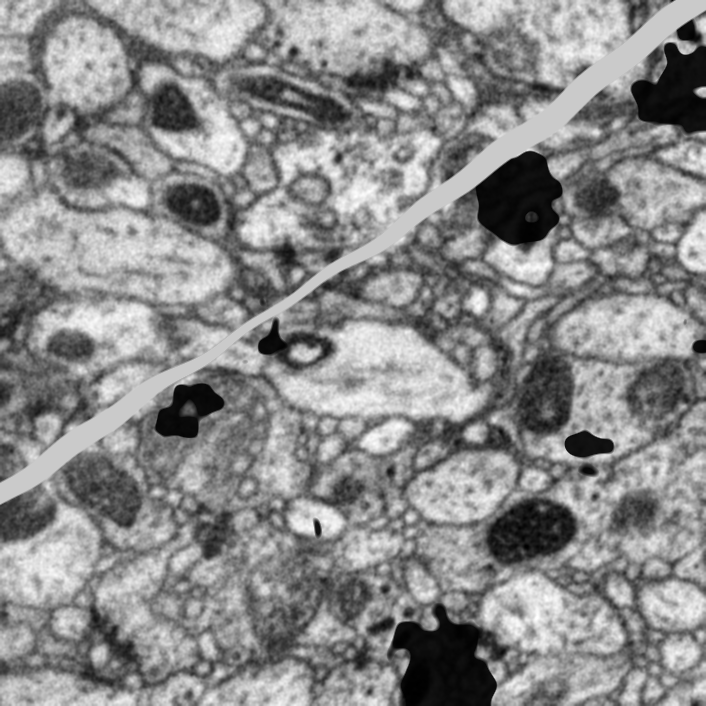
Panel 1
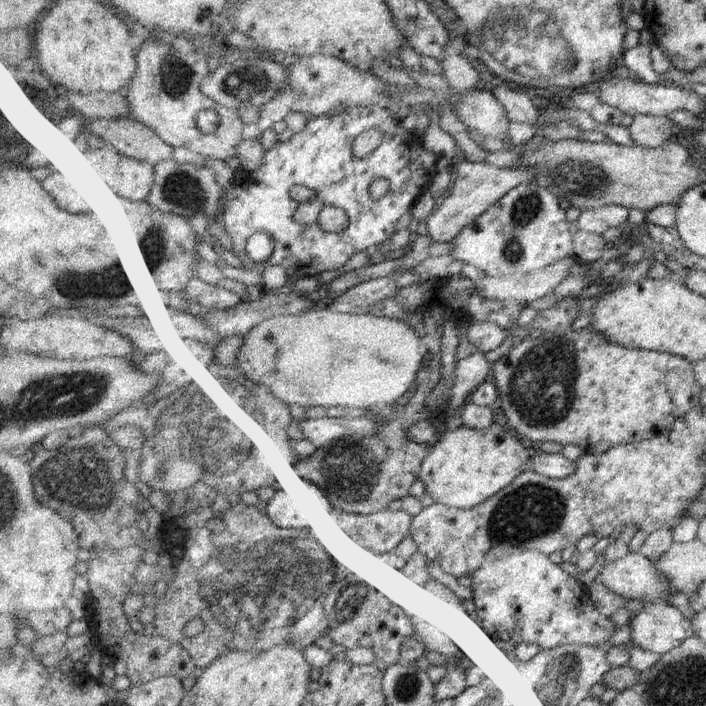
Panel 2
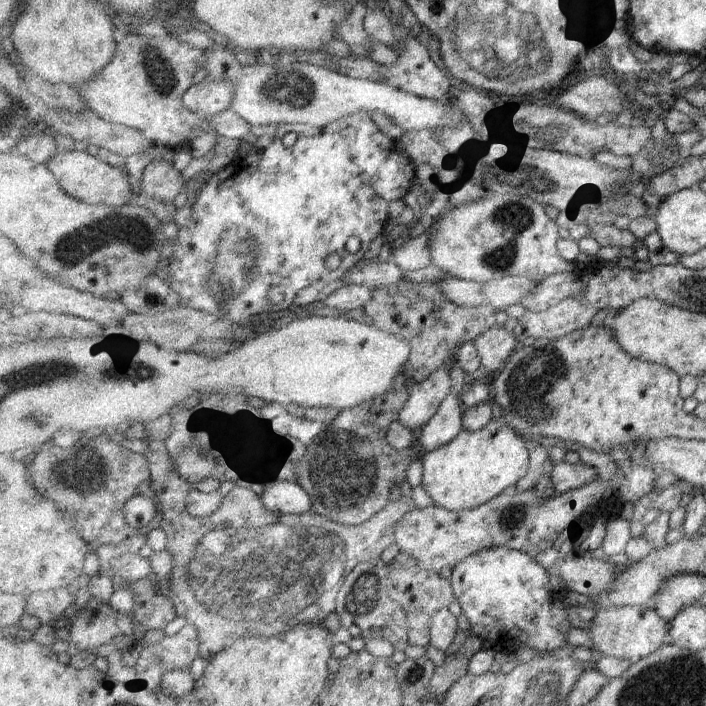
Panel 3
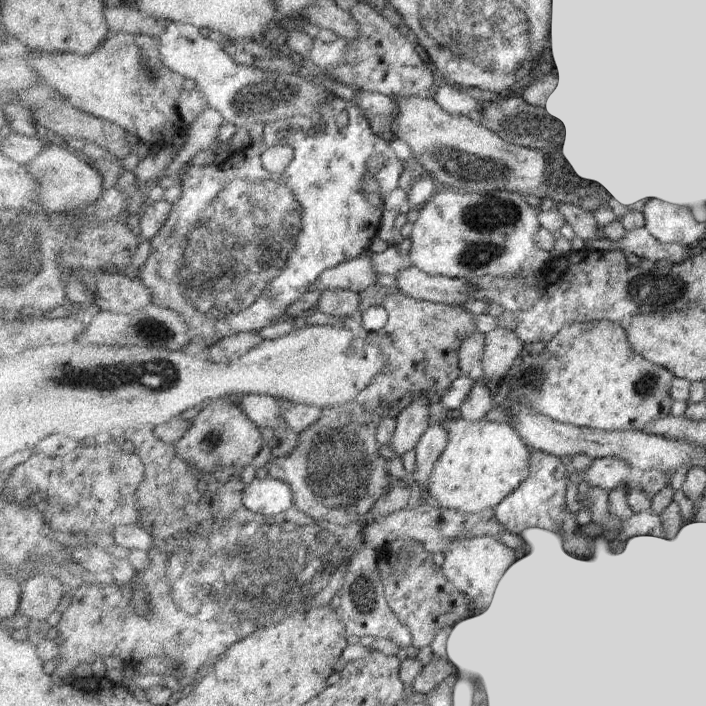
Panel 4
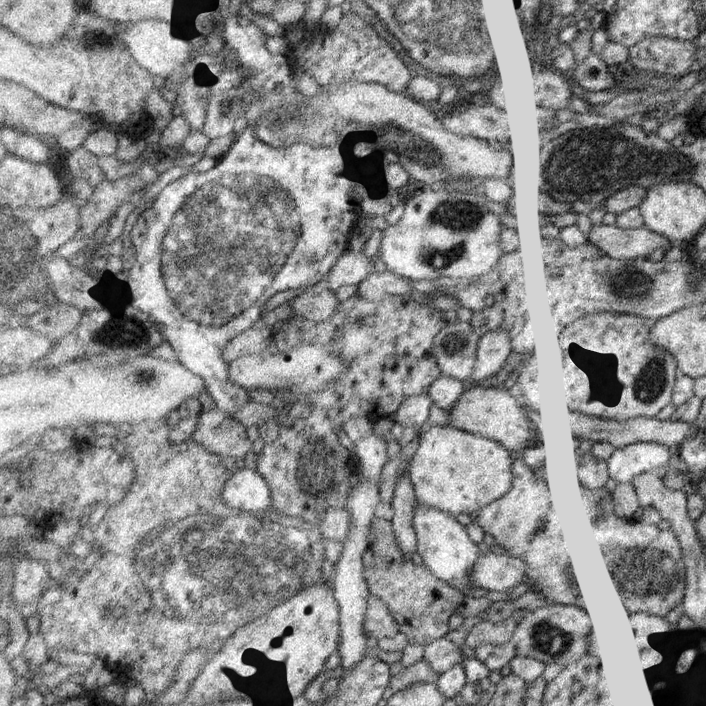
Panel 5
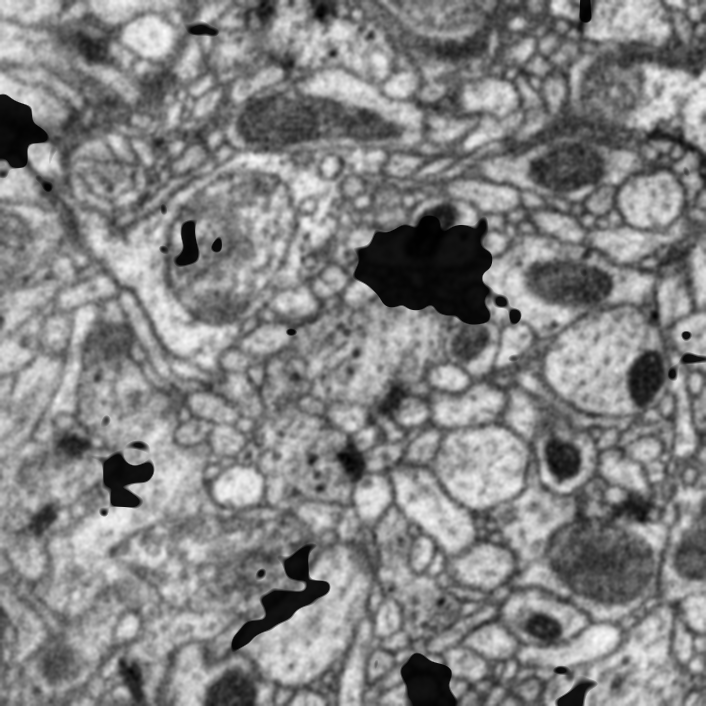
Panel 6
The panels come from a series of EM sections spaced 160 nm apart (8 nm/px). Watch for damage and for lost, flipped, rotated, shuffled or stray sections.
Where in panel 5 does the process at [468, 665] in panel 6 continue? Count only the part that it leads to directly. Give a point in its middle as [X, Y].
[443, 655]

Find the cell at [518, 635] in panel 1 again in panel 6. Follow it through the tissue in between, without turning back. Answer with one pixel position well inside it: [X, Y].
[419, 496]

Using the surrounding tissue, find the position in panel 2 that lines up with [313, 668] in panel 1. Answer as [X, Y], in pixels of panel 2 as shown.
[297, 668]

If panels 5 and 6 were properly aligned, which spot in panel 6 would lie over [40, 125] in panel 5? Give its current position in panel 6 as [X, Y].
[53, 122]

